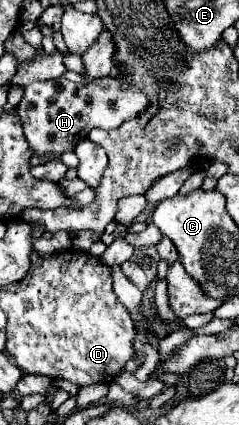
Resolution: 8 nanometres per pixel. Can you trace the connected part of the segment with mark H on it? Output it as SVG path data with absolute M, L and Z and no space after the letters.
M65 76L57 80L43 80L33 82L25 86L25 96L17 106L17 112L21 116L23 132L29 140L29 146L35 154L45 156L53 154L59 158L63 152L73 150L93 128L119 128L125 120L131 120L145 112L149 106L149 98L137 90L131 88L127 92L117 88L117 80L107 76L105 80L95 80L89 86L73 84Z

